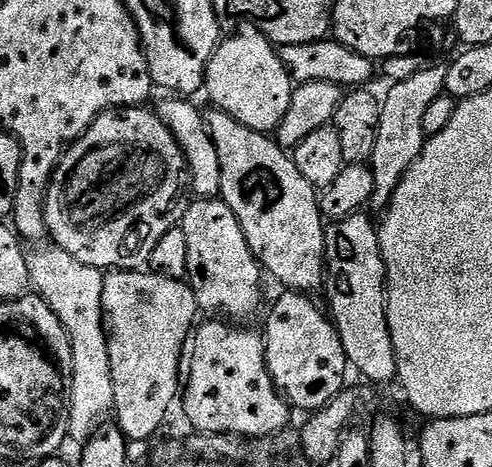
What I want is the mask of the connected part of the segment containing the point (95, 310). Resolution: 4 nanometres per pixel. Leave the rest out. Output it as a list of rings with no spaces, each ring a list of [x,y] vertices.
[[[44,245],[33,246],[36,248],[33,251],[31,248],[27,252],[28,282],[31,290],[35,294],[41,295],[50,305],[50,309],[54,309],[58,321],[62,321],[62,325],[68,334],[68,343],[72,346],[70,398],[66,403],[68,408],[68,434],[73,440],[77,439],[77,444],[83,445],[95,433],[101,420],[107,416],[104,414],[107,411],[109,414],[113,410],[115,401],[114,381],[111,380],[110,353],[107,351],[103,315],[103,283],[106,275],[101,268],[86,265],[82,261],[78,261],[78,257],[70,257],[70,253],[66,253],[60,247],[55,245],[40,246]]]

